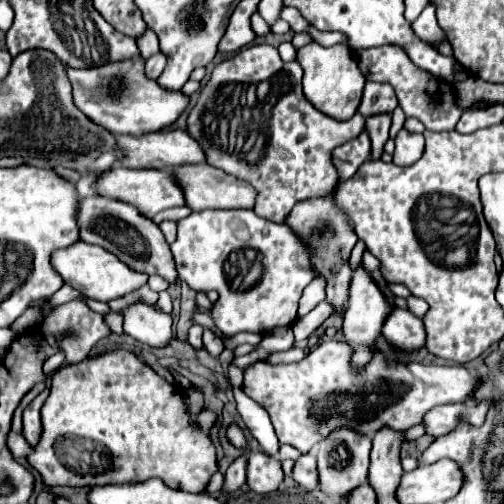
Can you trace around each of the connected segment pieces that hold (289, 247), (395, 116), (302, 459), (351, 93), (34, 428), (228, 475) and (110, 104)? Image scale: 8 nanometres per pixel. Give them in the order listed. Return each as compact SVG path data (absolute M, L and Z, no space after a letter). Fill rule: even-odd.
M201 210L193 212L187 218L179 220L177 240L171 244L171 252L177 262L179 280L187 282L193 290L217 290L219 298L223 300L223 308L213 308L211 318L221 328L223 334L235 336L237 332L257 332L265 334L277 326L291 326L297 320L297 308L299 298L305 290L305 286L317 276L315 266L311 264L311 248L307 242L303 242L287 224L275 224L271 220L265 220L257 216L253 210ZM247 250L253 250L261 256L263 272L261 276L243 276L237 258L231 258L235 254L245 254Z
M395 108L395 110L391 112L391 120L393 120L393 124L391 124L389 135L391 139L395 139L397 132L403 128L403 122L405 122L403 110L401 110L401 108Z
M301 454L293 466L293 480L307 488L307 490L315 490L319 480L317 480L317 460L313 454Z
M309 42L307 46L297 50L295 58L305 76L303 76L303 92L307 100L317 108L323 110L327 116L337 118L337 120L347 120L357 112L357 106L361 102L365 78L359 72L355 60L351 58L351 52L345 44L335 44L335 46L319 46L317 42Z
M45 388L23 412L23 430L25 430L25 438L31 446L39 444L39 436L43 432L43 426L41 426L41 406L45 404L49 396L49 388Z
M241 456L241 458L235 458L233 464L227 468L224 476L223 491L235 492L239 490L247 480L247 458Z
M123 60L115 64L105 64L99 68L65 68L69 82L73 84L75 106L95 124L107 128L111 134L141 136L157 132L173 124L179 114L187 108L189 98L181 92L169 92L159 88L155 80L149 80L143 72L145 60Z

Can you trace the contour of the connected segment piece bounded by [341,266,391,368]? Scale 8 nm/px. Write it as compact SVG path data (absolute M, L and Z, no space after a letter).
M361 266L353 278L351 278L351 288L349 288L349 308L345 314L345 322L343 322L343 334L347 338L347 344L355 350L353 354L353 364L357 368L365 366L371 360L371 352L375 350L375 342L377 336L381 334L381 326L387 318L387 314L391 312L391 304L385 300L385 296L381 294L381 290L377 288L377 284L373 282L373 278L367 274L367 270Z

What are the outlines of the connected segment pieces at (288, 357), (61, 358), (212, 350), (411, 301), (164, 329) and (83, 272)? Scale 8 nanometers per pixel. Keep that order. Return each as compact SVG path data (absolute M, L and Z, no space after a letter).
M293 346L293 348L285 350L285 352L275 352L275 354L271 354L267 360L269 360L271 364L281 364L281 362L299 362L299 360L303 360L303 358L305 358L305 352L303 352L299 346Z
M63 351L50 356L43 364L43 373L45 376L51 375L54 371L59 369L65 362L65 354Z
M205 330L203 332L203 348L213 356L213 358L219 358L219 354L225 350L225 344L219 336L215 336L211 330Z
M407 296L407 308L409 308L409 312L413 312L415 316L423 318L429 306L427 306L427 304L425 304L421 298L415 298L415 296Z
M135 302L123 312L123 330L139 342L151 346L167 346L173 338L171 316L157 312L147 302Z
M75 242L75 244L71 244L71 248L55 250L51 254L51 266L55 268L55 272L59 272L59 276L63 278L65 284L73 286L75 290L85 294L87 298L101 300L101 302L109 302L113 298L127 294L127 292L133 292L133 290L141 288L149 278L147 274L135 272L133 268L123 264L111 252L107 252L95 244L87 244L87 242Z

